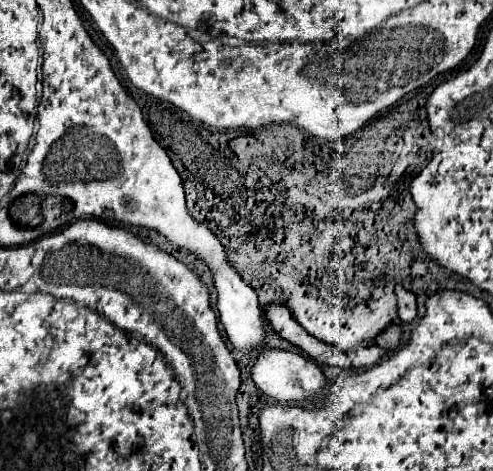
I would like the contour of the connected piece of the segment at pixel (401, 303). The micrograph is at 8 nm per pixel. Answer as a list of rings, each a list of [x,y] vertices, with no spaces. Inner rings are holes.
[[[397,285],[395,287],[395,295],[397,295],[397,313],[399,313],[399,319],[405,321],[405,323],[411,323],[415,317],[417,317],[417,303],[415,303],[415,295],[405,291],[403,285]]]

